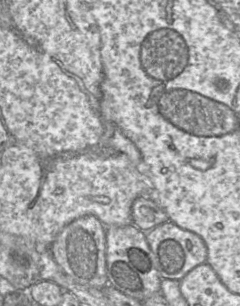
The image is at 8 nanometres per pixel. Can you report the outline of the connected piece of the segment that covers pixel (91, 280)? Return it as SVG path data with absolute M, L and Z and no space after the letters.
M83 216L66 225L55 238L50 250L57 264L75 282L98 289L108 285L106 226L96 216Z

